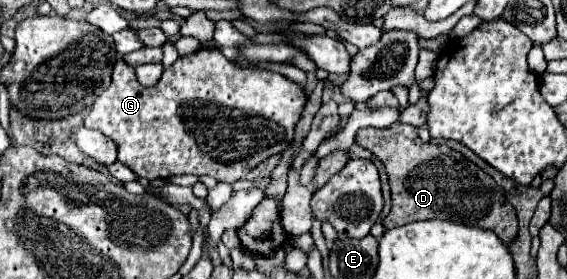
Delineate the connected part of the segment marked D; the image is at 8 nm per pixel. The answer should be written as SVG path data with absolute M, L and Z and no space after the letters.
M394 123L386 129L360 129L356 133L356 143L372 151L384 163L390 177L392 209L390 215L386 215L386 219L382 221L386 229L400 227L412 221L444 219L474 225L480 229L490 229L506 247L516 241L518 217L506 195L502 203L500 185L476 163L468 161L462 153L450 149L446 143L422 143L416 127L406 123Z

